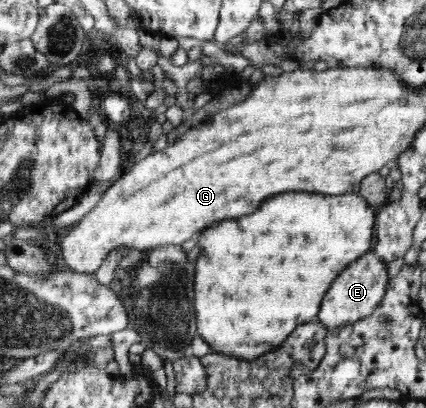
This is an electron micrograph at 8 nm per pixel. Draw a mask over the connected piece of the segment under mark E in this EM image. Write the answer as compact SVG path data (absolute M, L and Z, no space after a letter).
M371 249L341 271L341 274L331 282L327 294L321 300L321 310L317 314L319 321L327 327L327 332L335 327L356 323L376 311L377 305L383 300L385 290L387 290L389 282L387 268L383 259Z

